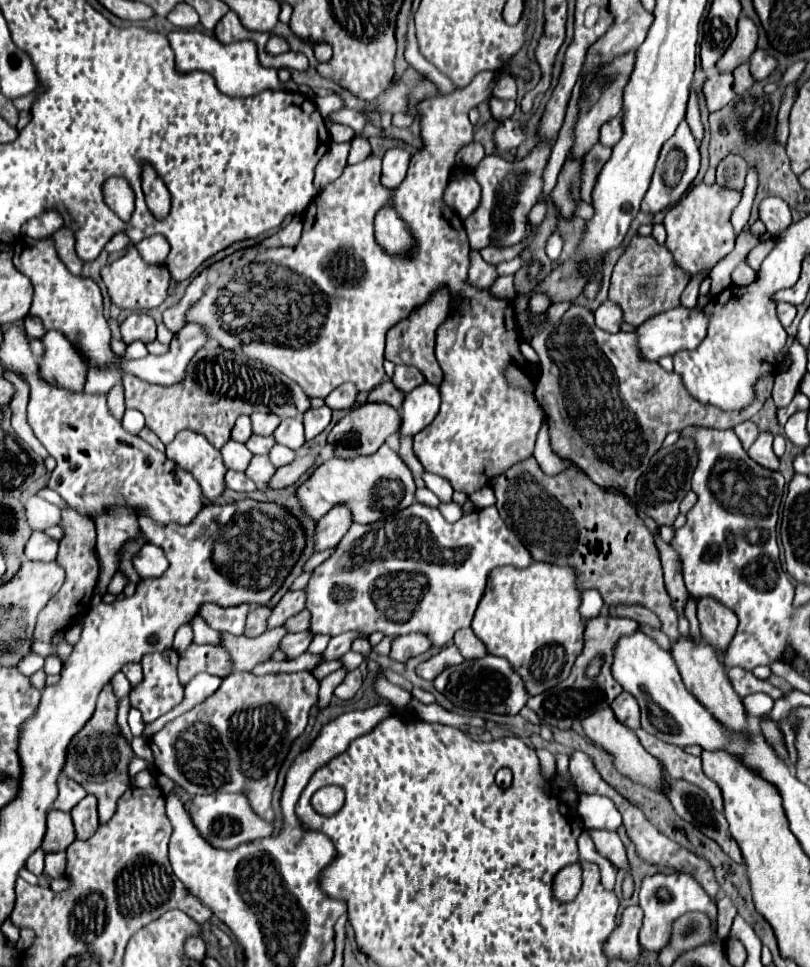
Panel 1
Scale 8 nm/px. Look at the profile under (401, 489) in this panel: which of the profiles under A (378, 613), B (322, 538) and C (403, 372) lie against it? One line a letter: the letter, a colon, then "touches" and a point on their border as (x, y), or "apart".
A: touches (385, 516)
B: touches (339, 505)
C: apart

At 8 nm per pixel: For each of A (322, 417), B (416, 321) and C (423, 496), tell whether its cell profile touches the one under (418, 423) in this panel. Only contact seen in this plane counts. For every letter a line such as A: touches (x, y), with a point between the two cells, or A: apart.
A: apart
B: touches (431, 383)
C: apart

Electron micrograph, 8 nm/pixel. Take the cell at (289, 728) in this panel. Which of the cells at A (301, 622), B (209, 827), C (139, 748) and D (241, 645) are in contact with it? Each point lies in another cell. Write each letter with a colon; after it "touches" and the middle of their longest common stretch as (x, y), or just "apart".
A: apart
B: touches (243, 795)
C: touches (152, 755)
D: touches (242, 670)

